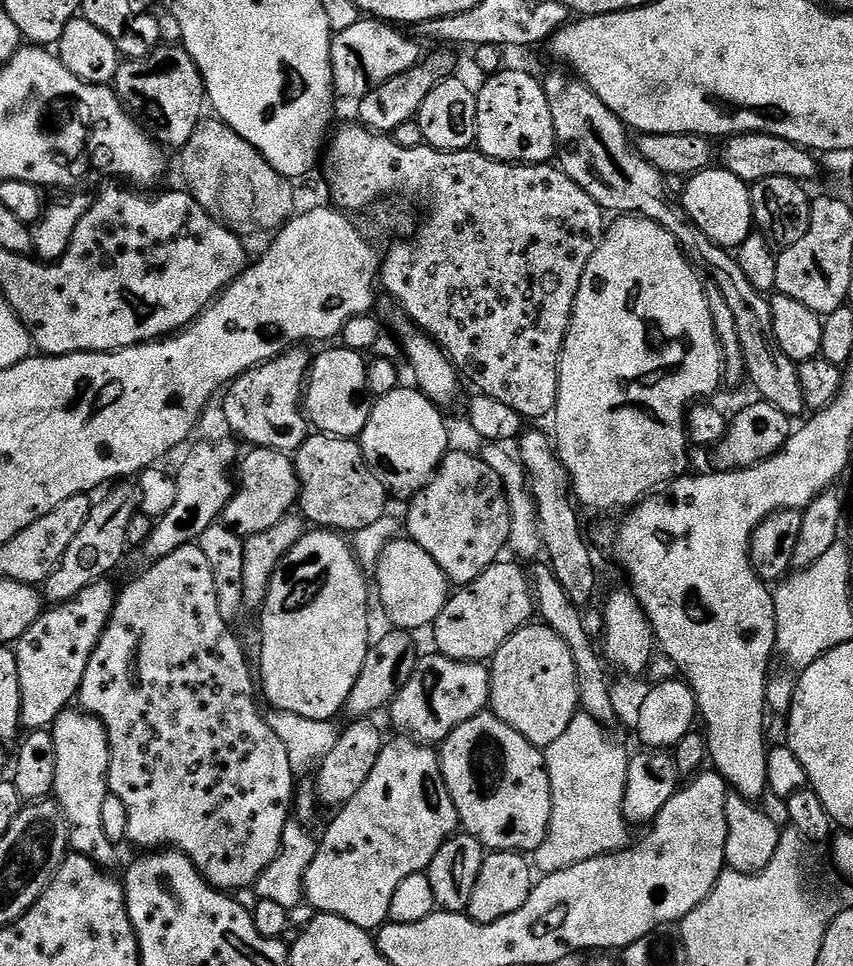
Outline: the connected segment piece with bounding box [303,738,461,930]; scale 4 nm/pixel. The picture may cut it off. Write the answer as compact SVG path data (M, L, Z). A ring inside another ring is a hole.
M411 738L396 739L400 740L389 739L385 743L382 754L378 754L378 762L374 762L374 770L370 770L370 778L362 782L362 790L333 815L337 816L319 841L317 856L310 862L304 878L303 899L312 903L317 913L329 912L369 930L384 927L390 898L394 898L394 890L398 890L402 878L427 873L430 862L434 862L434 854L438 854L440 847L457 835L461 827L460 815L440 769L437 749Z

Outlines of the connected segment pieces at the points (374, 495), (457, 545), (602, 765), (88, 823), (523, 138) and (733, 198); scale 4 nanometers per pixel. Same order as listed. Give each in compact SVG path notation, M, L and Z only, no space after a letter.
M309 435L294 453L300 479L299 511L309 525L320 530L355 534L378 522L388 511L388 491L378 482L362 454L359 443L346 436Z
M449 450L432 480L422 491L413 496L408 508L406 520L407 539L418 542L438 566L448 575L453 585L463 586L474 582L491 564L501 559L500 551L508 547L508 535L511 532L511 510L506 502L502 478L494 474L490 466L479 455Z
M580 710L566 726L566 734L543 749L552 791L552 813L546 838L534 854L537 873L566 870L578 862L629 847L630 825L624 816L624 795L630 752L608 740L608 732L605 725Z
M65 710L50 726L54 738L54 751L58 753L58 770L54 799L59 804L64 817L68 820L68 842L72 852L90 858L99 868L112 870L116 864L118 846L106 836L102 826L102 806L108 790L108 735L102 722L96 716L90 716L83 710Z
M507 68L491 73L476 92L475 147L502 164L549 163L556 156L556 135L544 85L528 72Z
M722 166L704 168L687 177L682 203L686 214L698 222L702 234L706 234L706 238L710 238L710 242L719 248L738 249L748 236L753 235L751 187L742 178L738 178L738 174L730 174L730 170Z

